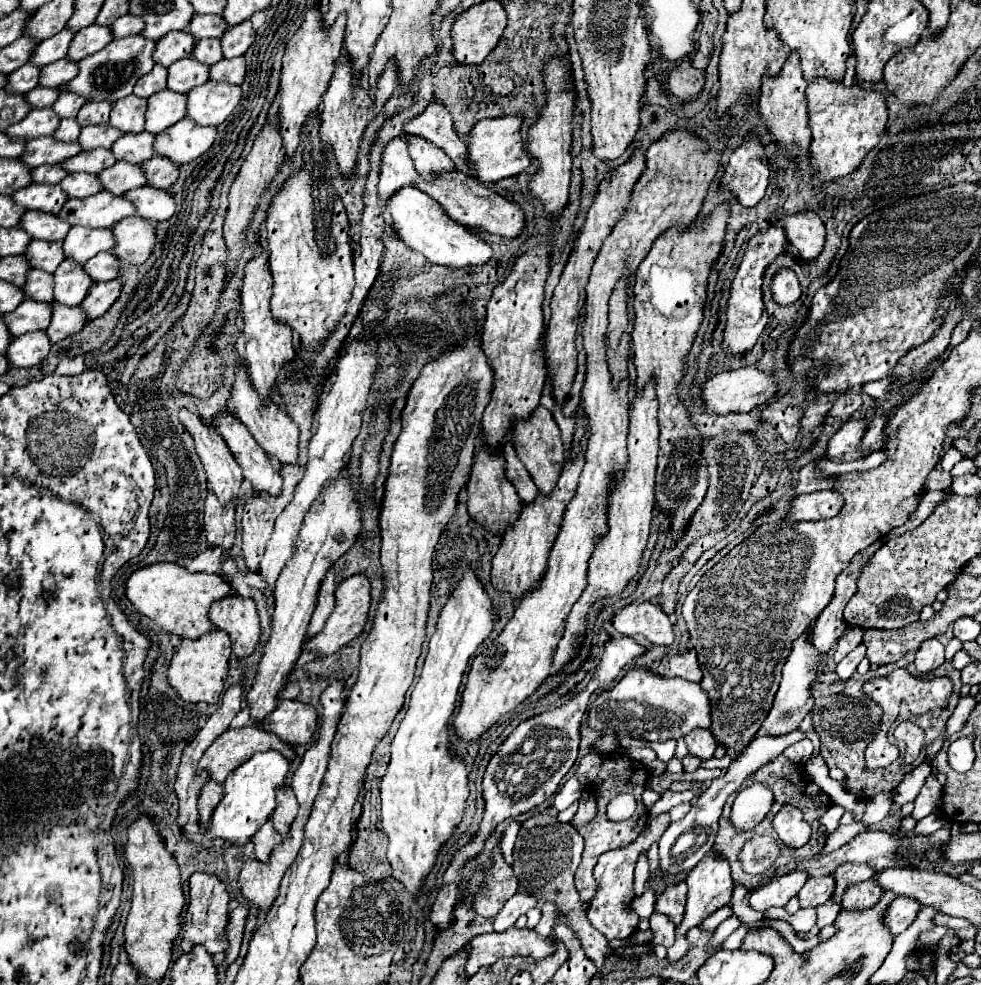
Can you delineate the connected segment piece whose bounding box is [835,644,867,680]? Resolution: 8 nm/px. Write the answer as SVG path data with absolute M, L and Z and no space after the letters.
M865 644L857 646L853 652L849 652L849 654L837 664L835 674L837 674L841 680L849 680L849 678L857 672L857 666L859 666L859 662L865 658L865 652L867 652Z

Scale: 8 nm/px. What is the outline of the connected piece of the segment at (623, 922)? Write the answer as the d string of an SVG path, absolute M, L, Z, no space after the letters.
M667 812L665 814L657 814L655 818L647 820L645 830L629 844L623 848L615 848L605 852L597 866L595 866L595 878L597 878L597 894L591 900L591 908L587 910L587 918L593 924L593 928L597 928L599 932L605 934L607 940L623 940L627 936L631 936L637 930L639 924L639 916L635 912L625 912L625 902L629 898L633 898L633 868L639 860L641 854L647 854L647 850L651 848L651 844L659 842L661 834L667 830L669 822L667 822Z

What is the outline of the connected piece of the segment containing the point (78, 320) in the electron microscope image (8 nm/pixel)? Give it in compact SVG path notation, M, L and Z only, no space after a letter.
M53 304L53 324L45 330L49 340L61 342L77 332L83 330L83 326L89 322L87 312L81 306L63 306L63 304Z

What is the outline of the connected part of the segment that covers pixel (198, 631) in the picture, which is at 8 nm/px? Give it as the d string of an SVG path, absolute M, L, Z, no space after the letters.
M167 562L139 568L127 580L127 598L141 614L155 620L169 634L191 640L197 640L215 628L209 620L211 604L233 594L237 594L233 586L219 574L193 574L179 564Z

